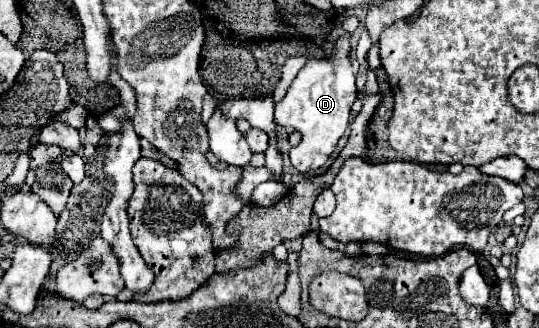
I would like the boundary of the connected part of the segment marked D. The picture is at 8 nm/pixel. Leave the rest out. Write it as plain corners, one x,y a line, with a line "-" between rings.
340,35
334,43
332,57
310,59
290,83
284,99
276,103
276,123
282,127
294,127
302,133
300,145
290,149
290,163
300,173
320,169
348,127
350,107
358,97
356,77
350,67
350,51
350,35

